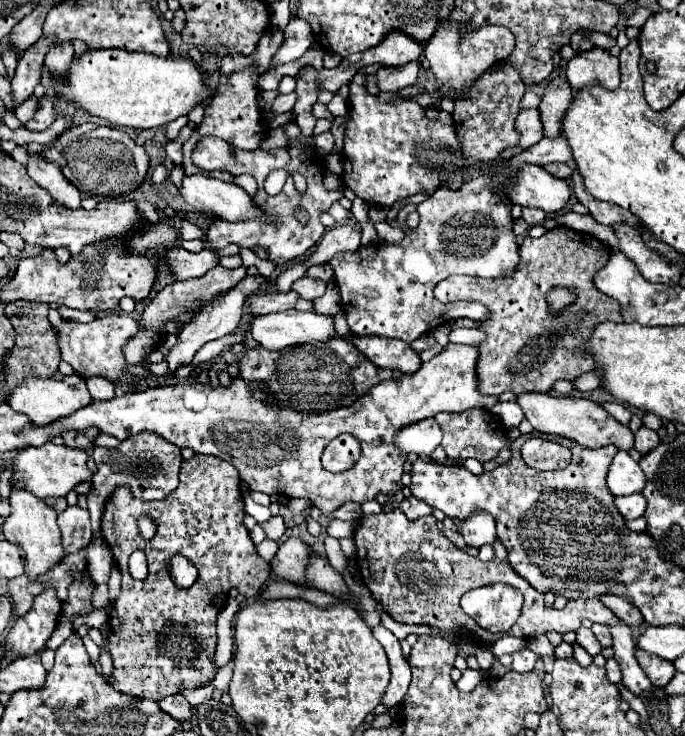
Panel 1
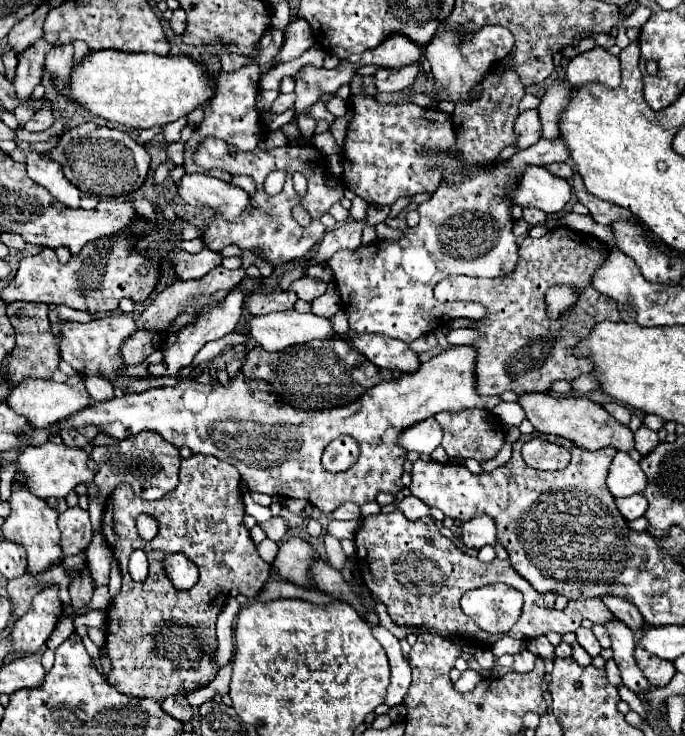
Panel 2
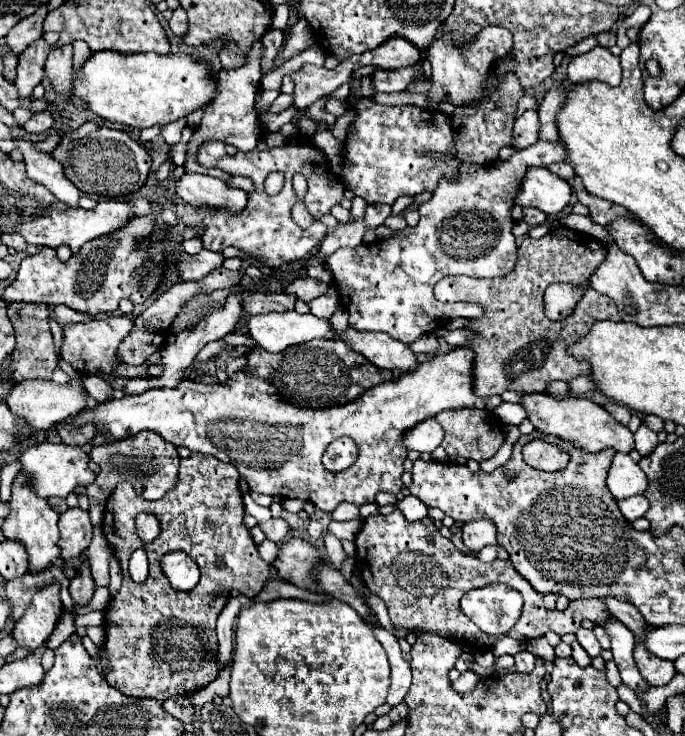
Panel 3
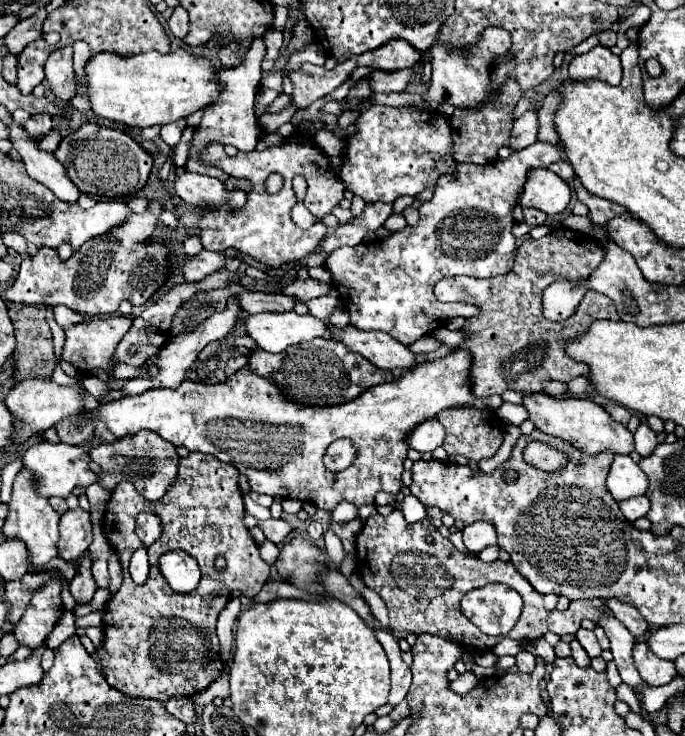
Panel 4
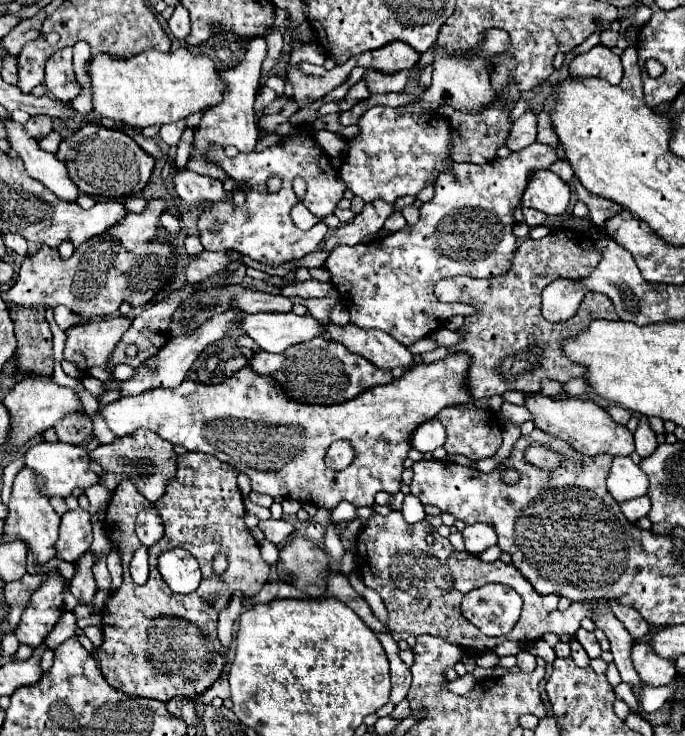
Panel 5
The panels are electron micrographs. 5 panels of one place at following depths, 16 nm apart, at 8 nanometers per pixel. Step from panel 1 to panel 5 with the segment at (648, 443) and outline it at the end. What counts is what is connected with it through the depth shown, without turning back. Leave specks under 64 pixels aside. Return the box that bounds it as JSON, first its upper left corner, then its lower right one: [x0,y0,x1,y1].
[634,416,658,458]

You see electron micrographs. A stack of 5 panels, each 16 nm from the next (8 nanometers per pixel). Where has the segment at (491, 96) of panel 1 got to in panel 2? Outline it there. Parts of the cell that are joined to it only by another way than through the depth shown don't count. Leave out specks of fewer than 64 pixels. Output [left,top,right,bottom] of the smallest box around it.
[452,72,524,164]

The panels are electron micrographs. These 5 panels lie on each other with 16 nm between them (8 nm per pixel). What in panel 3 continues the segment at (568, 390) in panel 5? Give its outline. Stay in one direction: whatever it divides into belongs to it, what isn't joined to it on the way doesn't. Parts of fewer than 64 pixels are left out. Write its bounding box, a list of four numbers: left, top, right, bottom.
[568,376,594,394]

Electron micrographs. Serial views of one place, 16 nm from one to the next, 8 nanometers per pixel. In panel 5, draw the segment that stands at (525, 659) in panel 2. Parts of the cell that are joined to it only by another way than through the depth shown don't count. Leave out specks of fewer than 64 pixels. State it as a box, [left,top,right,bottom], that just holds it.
[518,652,536,672]

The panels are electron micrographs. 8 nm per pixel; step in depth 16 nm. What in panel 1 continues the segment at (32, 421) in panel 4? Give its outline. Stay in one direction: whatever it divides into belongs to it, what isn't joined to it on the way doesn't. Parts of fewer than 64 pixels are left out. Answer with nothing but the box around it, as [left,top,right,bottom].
[6,374,92,426]

